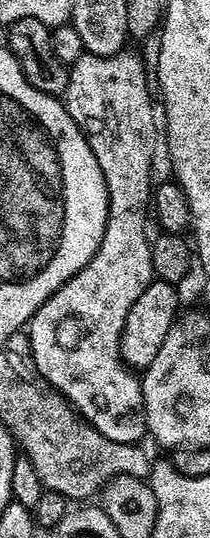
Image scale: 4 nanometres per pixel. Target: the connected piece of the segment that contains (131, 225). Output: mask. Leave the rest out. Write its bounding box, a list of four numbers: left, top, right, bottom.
[27,49,159,444]

